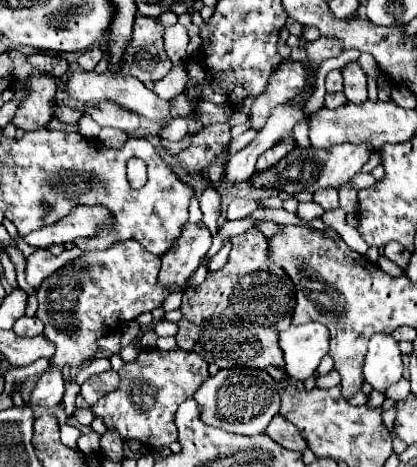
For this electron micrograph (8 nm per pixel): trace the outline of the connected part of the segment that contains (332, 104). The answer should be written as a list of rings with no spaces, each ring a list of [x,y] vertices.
[[[327,93],[325,96],[325,107],[336,109],[347,103],[347,98],[344,93]]]

